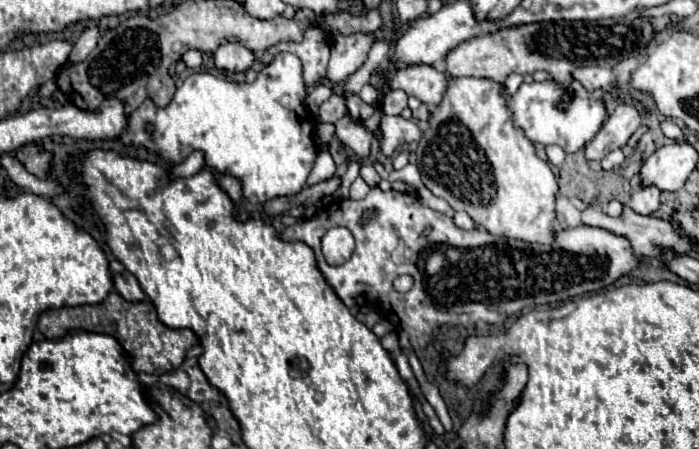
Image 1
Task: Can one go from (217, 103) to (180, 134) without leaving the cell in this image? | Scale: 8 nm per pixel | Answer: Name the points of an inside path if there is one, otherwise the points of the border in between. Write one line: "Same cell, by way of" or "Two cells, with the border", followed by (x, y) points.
Same cell, by way of (193, 110)

